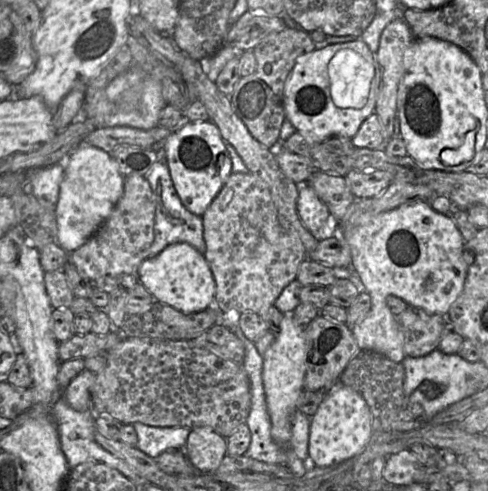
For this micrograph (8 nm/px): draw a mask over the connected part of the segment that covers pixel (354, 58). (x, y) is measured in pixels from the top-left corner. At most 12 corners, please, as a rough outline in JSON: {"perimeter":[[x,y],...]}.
{"perimeter":[[360,38],[302,56],[286,118],[317,140],[352,139],[381,72]]}

